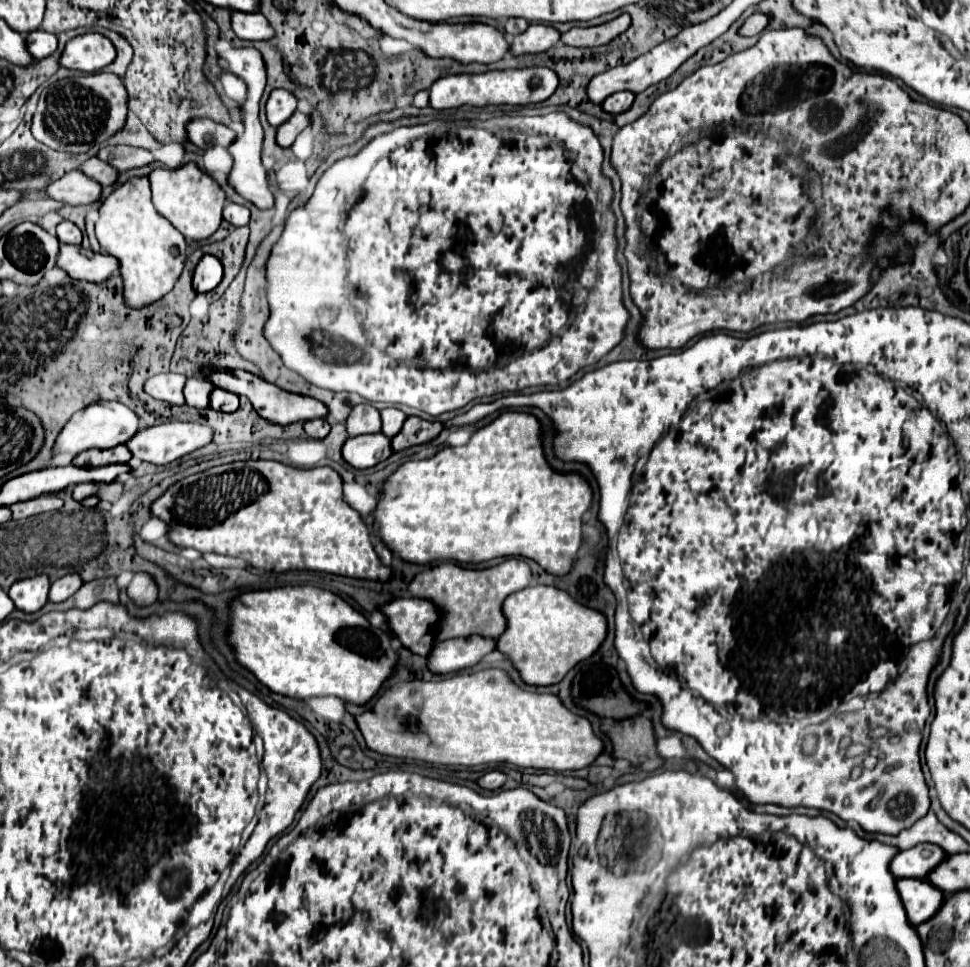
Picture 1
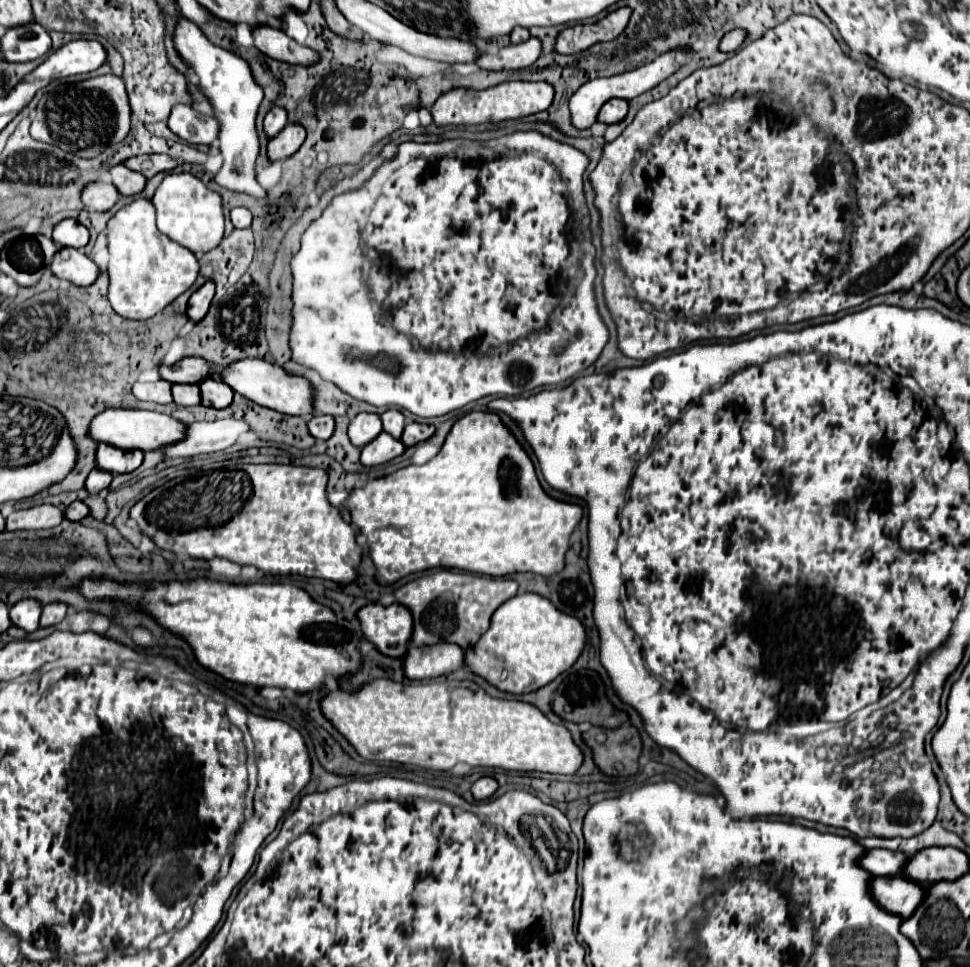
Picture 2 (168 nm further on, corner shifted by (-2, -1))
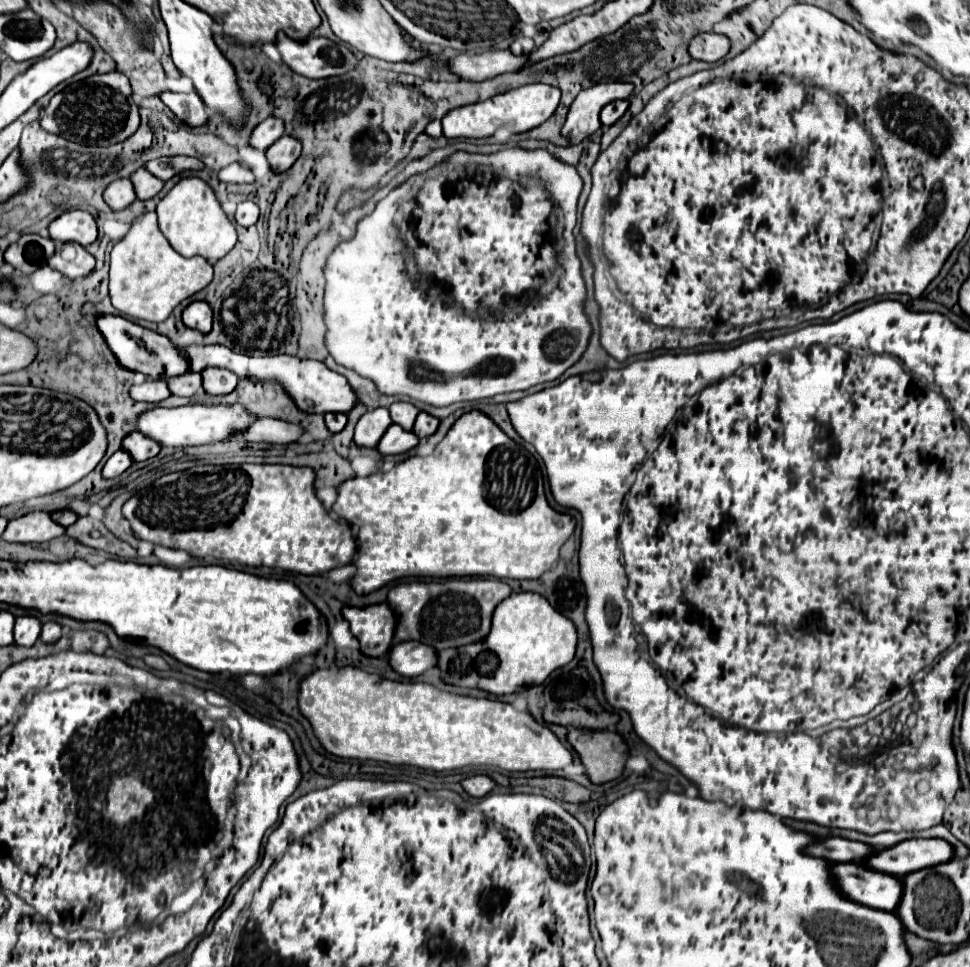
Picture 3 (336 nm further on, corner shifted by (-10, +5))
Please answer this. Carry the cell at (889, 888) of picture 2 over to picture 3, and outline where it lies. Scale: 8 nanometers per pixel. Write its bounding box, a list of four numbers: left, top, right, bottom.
[836,864,904,912]

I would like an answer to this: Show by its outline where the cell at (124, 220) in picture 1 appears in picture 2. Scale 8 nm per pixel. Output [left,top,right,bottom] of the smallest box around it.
[108,198,200,320]

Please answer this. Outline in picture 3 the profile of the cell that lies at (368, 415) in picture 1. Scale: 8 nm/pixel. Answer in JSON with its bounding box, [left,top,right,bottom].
[354,408,392,448]

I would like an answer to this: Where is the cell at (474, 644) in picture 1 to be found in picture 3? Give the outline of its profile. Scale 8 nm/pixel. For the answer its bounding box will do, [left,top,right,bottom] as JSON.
[388,642,438,678]

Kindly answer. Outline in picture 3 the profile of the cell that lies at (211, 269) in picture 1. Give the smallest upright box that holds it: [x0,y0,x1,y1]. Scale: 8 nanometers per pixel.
[182,300,212,334]

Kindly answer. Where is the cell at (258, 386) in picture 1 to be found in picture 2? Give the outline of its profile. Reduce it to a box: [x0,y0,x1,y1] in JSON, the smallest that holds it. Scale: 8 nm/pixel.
[160,358,216,384]

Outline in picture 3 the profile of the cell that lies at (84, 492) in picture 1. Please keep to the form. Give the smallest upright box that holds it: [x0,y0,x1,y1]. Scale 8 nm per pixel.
[102,450,132,478]

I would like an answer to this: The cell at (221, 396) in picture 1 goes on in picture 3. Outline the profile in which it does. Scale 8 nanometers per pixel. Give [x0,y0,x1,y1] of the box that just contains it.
[202,368,238,396]

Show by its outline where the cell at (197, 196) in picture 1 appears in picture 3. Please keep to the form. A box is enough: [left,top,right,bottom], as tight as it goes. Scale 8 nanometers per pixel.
[156,176,236,264]

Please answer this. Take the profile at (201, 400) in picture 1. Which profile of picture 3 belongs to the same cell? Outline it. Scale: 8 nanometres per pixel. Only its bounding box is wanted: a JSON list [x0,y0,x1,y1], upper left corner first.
[166,372,202,396]

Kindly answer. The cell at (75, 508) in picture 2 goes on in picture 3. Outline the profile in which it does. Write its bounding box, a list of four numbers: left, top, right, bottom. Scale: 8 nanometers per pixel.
[52,508,78,526]

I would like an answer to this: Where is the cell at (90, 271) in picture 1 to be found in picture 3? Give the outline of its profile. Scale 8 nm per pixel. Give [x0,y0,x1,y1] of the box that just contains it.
[48,242,96,280]

